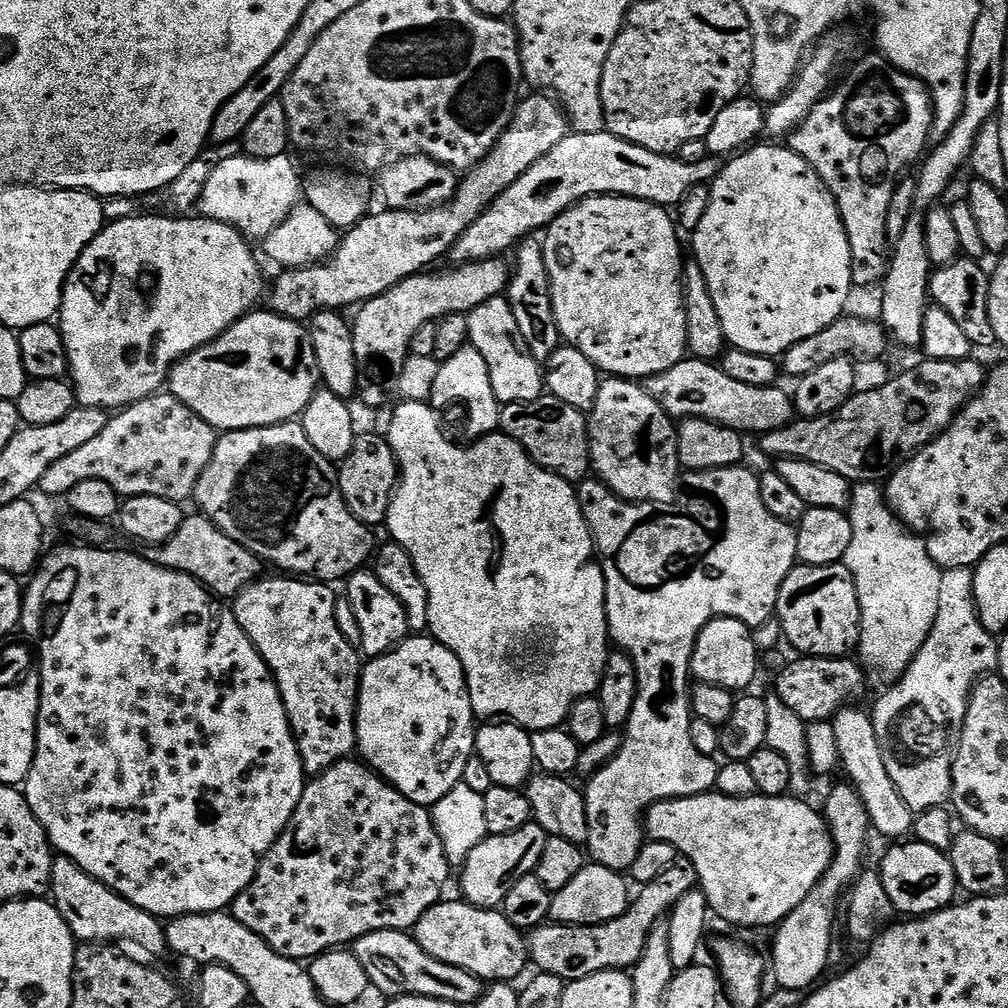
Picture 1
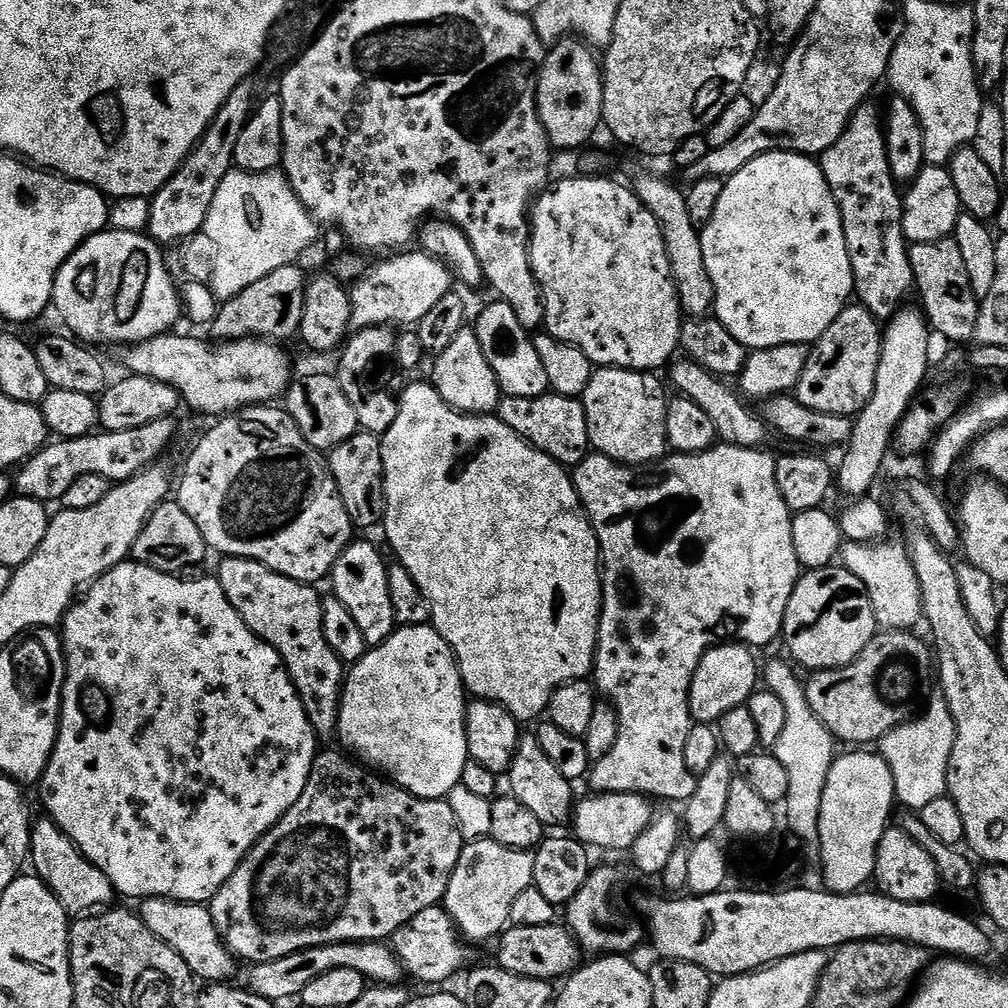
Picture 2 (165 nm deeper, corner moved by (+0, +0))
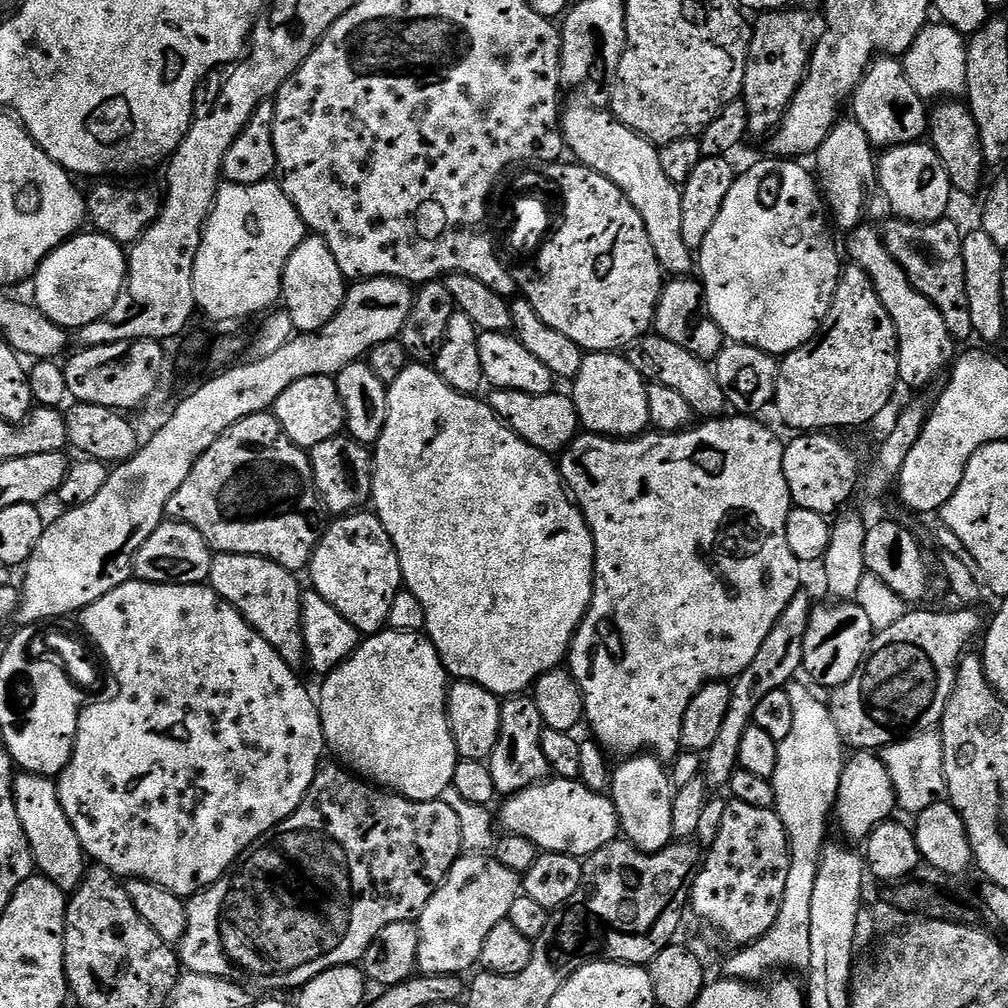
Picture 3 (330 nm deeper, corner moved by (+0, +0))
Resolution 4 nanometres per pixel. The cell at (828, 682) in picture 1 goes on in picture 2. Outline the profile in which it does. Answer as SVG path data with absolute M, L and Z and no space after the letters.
M912 630L877 631L872 641L862 650L862 654L858 654L858 658L845 668L825 668L809 675L812 677L806 680L804 689L810 702L810 710L818 714L833 738L837 741L845 740L848 746L872 746L883 736L893 732L898 725L907 724L921 711L929 695L928 687L931 684L933 687L934 684L934 652L916 634Z

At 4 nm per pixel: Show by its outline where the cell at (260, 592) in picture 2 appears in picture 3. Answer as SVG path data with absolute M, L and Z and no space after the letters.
M216 552L212 557L207 583L242 614L251 628L294 670L303 669L306 664L304 650L304 627L302 626L302 606L300 598L302 587L297 573L278 566L278 562L267 560L264 556Z

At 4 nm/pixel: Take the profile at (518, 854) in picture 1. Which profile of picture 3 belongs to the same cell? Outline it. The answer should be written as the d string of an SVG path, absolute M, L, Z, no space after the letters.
M462 854L452 864L444 885L426 902L418 917L418 958L416 966L421 976L459 976L467 973L467 968L477 967L482 946L486 946L486 938L494 926L507 920L510 906L514 898L522 894L522 880L514 870L506 870L502 862L496 860L495 855L468 856Z

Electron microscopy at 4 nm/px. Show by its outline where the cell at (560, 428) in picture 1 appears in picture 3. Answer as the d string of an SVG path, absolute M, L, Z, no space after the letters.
M498 388L489 391L486 402L492 407L497 418L512 431L517 432L527 444L549 454L560 454L576 439L581 427L571 395L559 396L558 392L553 390L535 396L522 394L518 390Z

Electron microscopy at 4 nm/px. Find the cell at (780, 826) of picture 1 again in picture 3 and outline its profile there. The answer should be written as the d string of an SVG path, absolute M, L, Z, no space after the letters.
M549 778L541 783L532 784L526 790L514 793L503 803L504 805L500 808L500 816L498 812L499 827L501 824L505 833L530 838L530 842L534 842L540 852L557 852L587 858L621 835L620 819L611 795L590 790L579 780Z

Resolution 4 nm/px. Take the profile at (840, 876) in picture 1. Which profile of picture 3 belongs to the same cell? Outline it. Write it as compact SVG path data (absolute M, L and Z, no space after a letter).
M860 750L847 757L842 770L842 782L838 782L834 820L849 836L847 839L867 841L871 832L897 811L894 782L890 782L890 770L875 751Z

